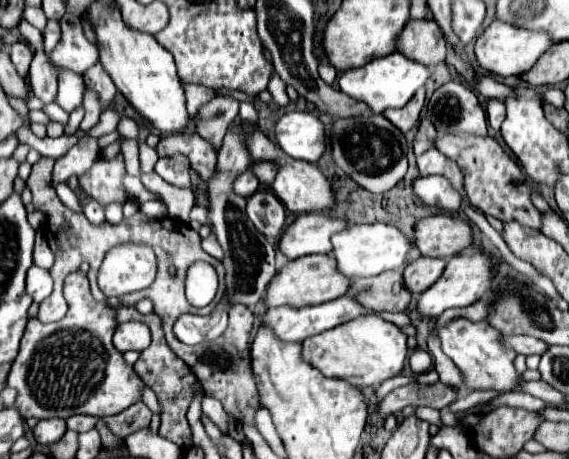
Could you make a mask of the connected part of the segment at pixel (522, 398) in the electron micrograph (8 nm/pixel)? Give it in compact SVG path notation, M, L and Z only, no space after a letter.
M505 393L505 395L501 395L501 397L493 399L493 401L489 403L489 407L487 407L483 413L491 411L491 409L495 409L495 407L499 407L499 405L523 407L523 409L529 409L529 411L543 411L543 409L551 407L551 405L549 405L549 403L545 403L543 399L531 397L531 395L527 395L527 393Z

